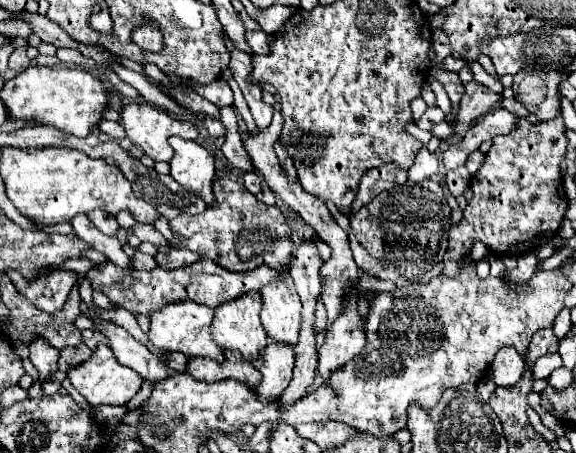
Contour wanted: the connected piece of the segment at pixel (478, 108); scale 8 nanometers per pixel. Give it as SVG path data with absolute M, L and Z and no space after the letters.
M470 80L468 84L464 84L464 88L466 88L466 92L464 92L462 102L460 102L458 118L456 118L456 122L452 122L454 136L452 138L444 138L444 142L462 138L472 120L476 120L478 116L486 114L496 102L502 100L502 94L486 88L484 84L478 84L476 80Z

